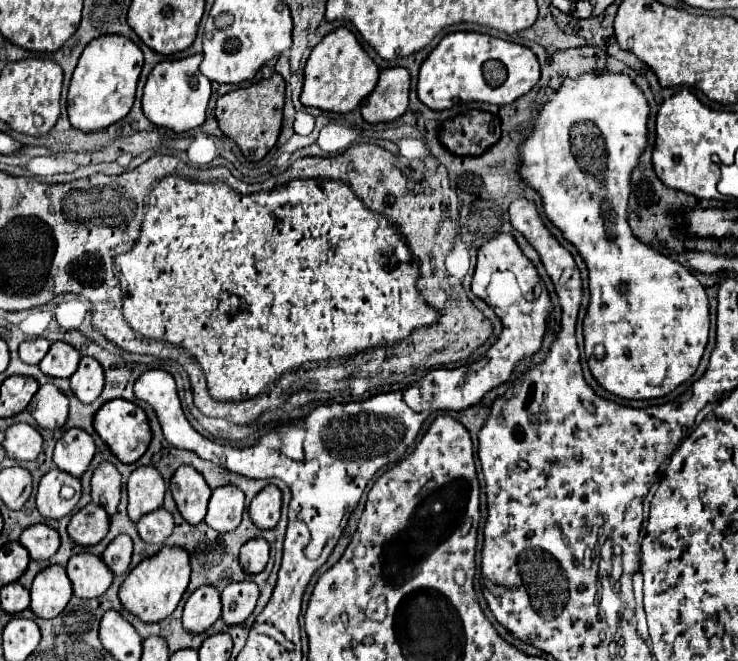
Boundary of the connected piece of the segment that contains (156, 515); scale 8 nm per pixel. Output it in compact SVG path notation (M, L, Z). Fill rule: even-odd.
M161 506L159 510L145 514L137 522L137 530L147 544L163 544L173 530L173 516Z

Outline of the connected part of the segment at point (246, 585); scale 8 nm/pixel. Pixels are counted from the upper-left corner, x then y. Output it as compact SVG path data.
M231 582L221 592L223 618L227 624L241 624L253 612L259 598L259 586L255 582Z

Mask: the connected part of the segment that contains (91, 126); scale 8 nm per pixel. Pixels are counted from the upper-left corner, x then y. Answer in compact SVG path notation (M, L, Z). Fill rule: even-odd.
M105 34L89 42L77 62L67 94L67 110L71 124L79 130L101 130L127 116L133 106L137 80L143 68L141 48L119 34Z

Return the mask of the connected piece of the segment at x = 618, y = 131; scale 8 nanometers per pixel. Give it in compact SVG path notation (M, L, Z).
M585 72L585 74L579 74L577 78L565 78L561 82L561 86L557 88L557 92L545 102L545 106L541 108L541 112L533 120L533 130L525 138L525 142L521 144L521 166L519 166L519 176L523 178L523 182L527 182L527 186L531 186L533 190L539 192L541 200L543 200L543 210L545 210L545 216L549 218L549 222L555 224L561 230L563 238L569 240L577 248L577 252L583 256L585 266L589 270L591 298L589 298L587 316L583 320L585 354L587 354L589 370L601 388L605 388L607 392L617 394L617 396L623 394L621 398L627 398L627 400L659 398L659 396L665 396L671 390L675 390L685 380L689 380L695 374L699 360L703 356L703 350L707 344L707 328L709 328L709 302L707 302L705 286L685 266L663 256L661 252L653 250L651 246L639 242L627 224L627 198L629 198L629 190L631 190L629 176L631 176L631 170L637 166L639 154L645 150L645 144L647 144L647 118L649 118L647 100L645 100L643 92L639 90L639 86L627 74Z

